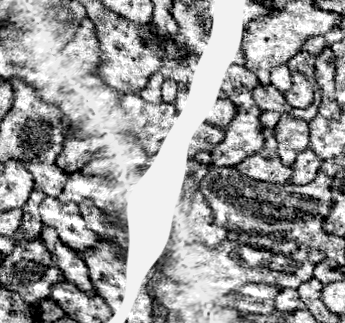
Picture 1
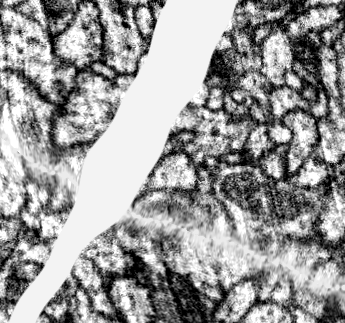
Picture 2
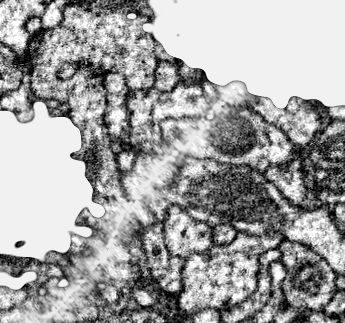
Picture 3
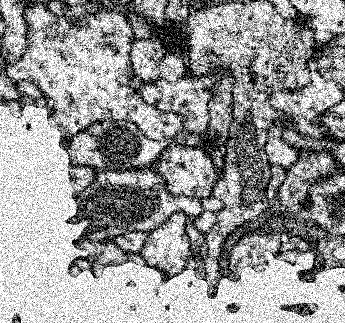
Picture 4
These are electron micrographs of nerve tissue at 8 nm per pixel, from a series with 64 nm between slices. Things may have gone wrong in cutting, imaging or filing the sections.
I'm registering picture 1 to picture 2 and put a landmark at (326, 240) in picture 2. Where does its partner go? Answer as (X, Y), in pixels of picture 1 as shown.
(324, 241)

